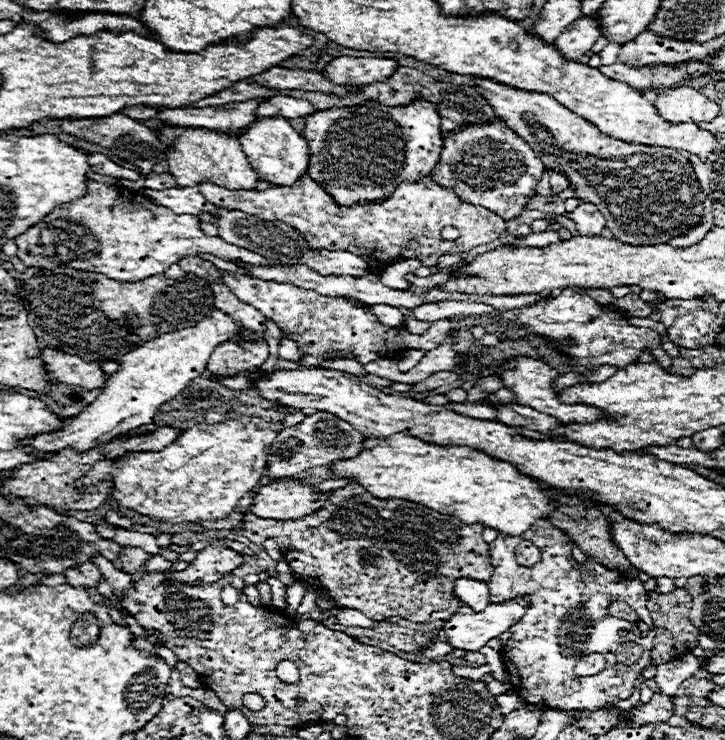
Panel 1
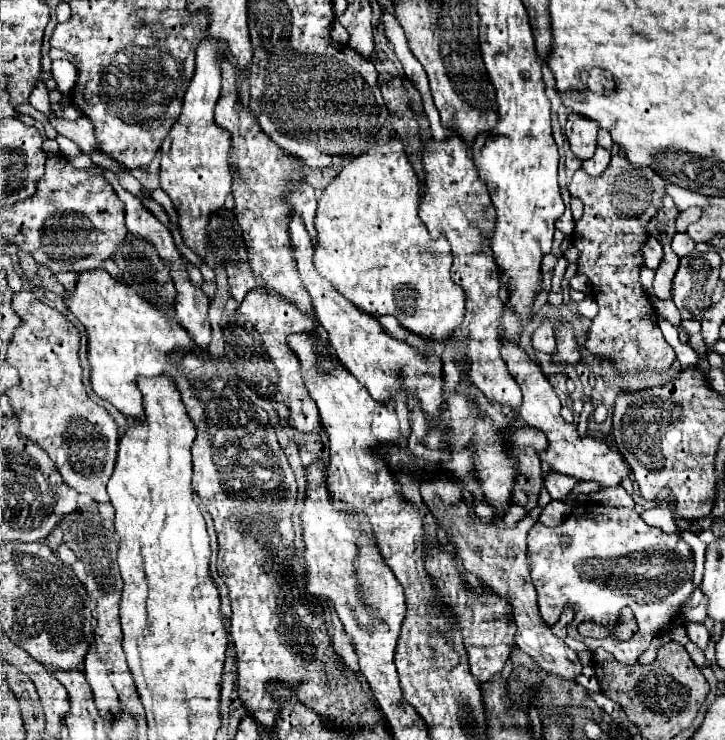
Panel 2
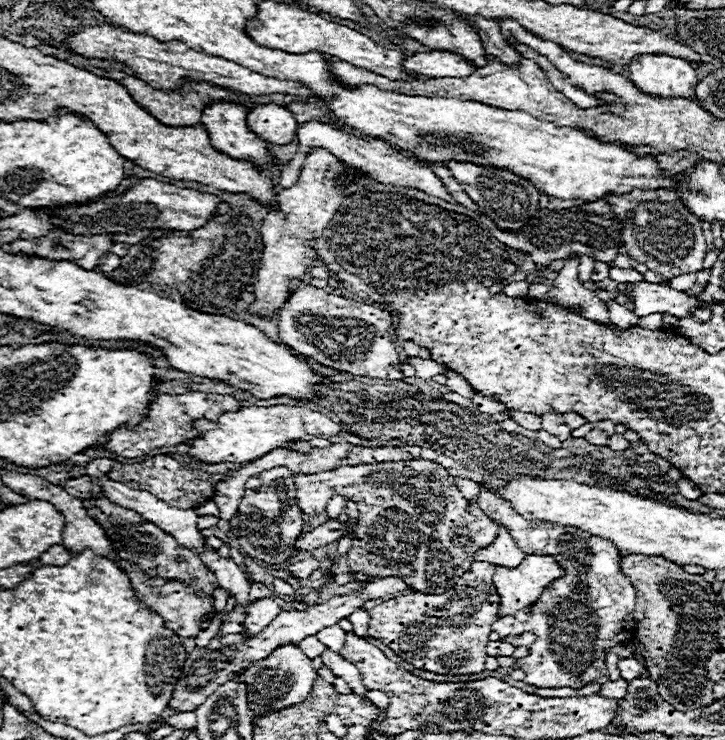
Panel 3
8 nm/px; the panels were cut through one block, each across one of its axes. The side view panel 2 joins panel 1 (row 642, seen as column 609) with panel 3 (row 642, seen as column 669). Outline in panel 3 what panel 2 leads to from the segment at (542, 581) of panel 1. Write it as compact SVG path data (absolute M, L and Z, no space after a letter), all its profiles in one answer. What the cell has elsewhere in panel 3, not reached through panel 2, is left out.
M486 488L480 490L478 504L492 522L510 532L524 554L548 554L552 558L564 556L566 562L566 584L546 588L538 602L518 610L516 614L502 616L492 624L492 632L496 634L522 634L524 630L534 632L536 640L528 648L528 656L518 658L514 664L516 670L526 674L524 684L536 688L576 688L586 686L588 682L608 682L606 664L594 662L606 662L606 656L614 646L628 644L634 638L636 606L634 590L622 576L620 552L616 546L580 528L550 522L526 522L508 506L508 502Z

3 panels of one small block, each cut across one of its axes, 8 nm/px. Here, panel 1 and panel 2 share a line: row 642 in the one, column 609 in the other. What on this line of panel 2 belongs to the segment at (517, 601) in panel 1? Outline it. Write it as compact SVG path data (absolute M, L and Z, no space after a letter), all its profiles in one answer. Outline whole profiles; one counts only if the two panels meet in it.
M502 338L502 360L506 362L514 380L520 384L522 396L524 396L522 404L514 412L514 416L522 418L528 426L542 430L548 438L548 446L544 452L540 452L540 460L546 462L552 470L556 470L560 474L576 476L578 480L596 480L606 488L618 486L620 480L624 480L628 476L630 466L626 464L626 460L622 460L622 456L618 452L610 450L604 440L594 438L590 434L586 438L578 438L576 426L564 422L564 418L560 416L560 400L558 400L552 384L546 380L540 364L530 360L528 354L520 346L516 346L504 338Z

